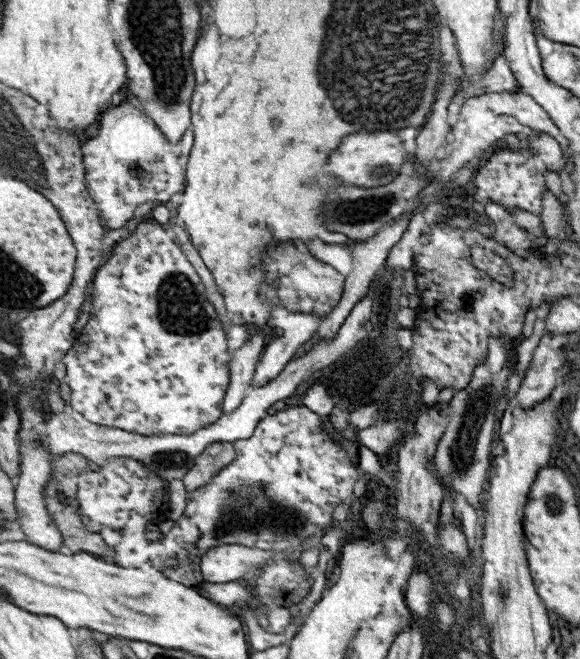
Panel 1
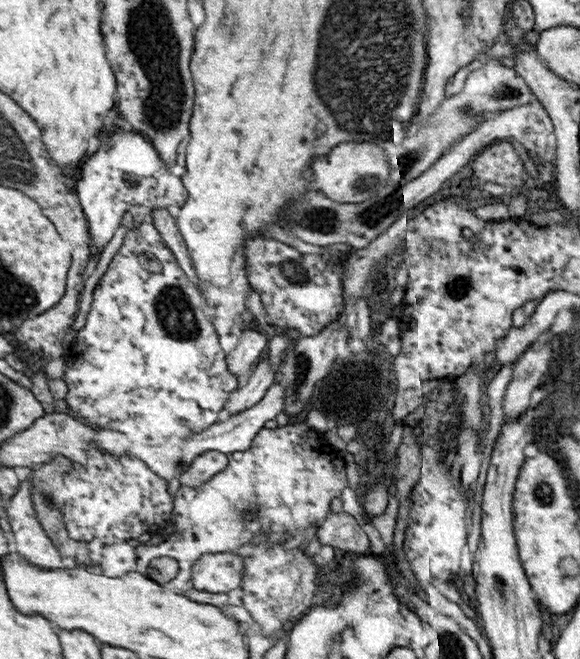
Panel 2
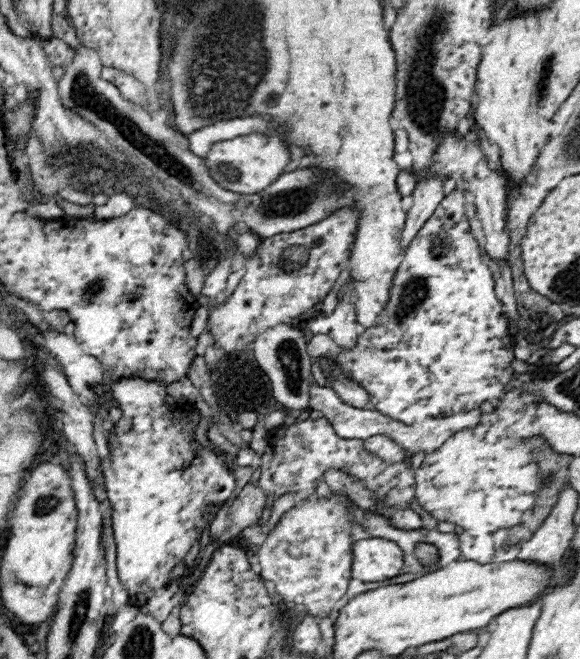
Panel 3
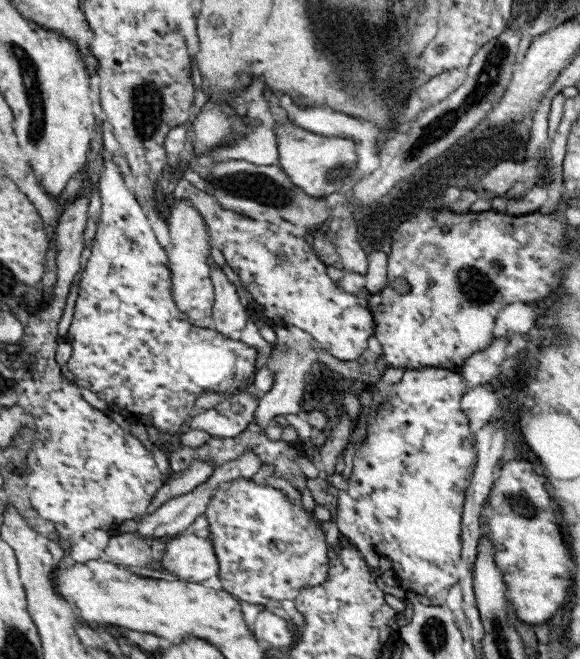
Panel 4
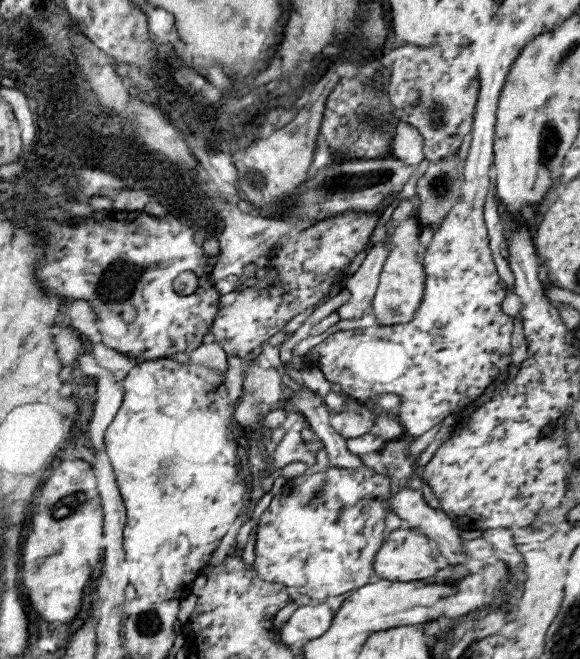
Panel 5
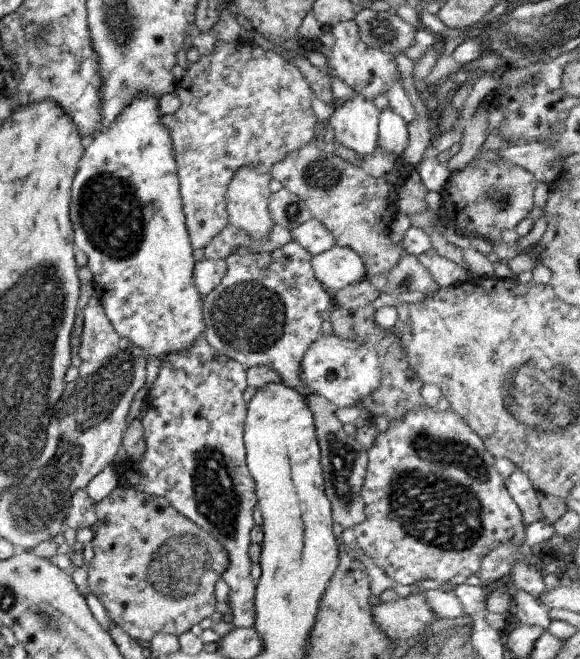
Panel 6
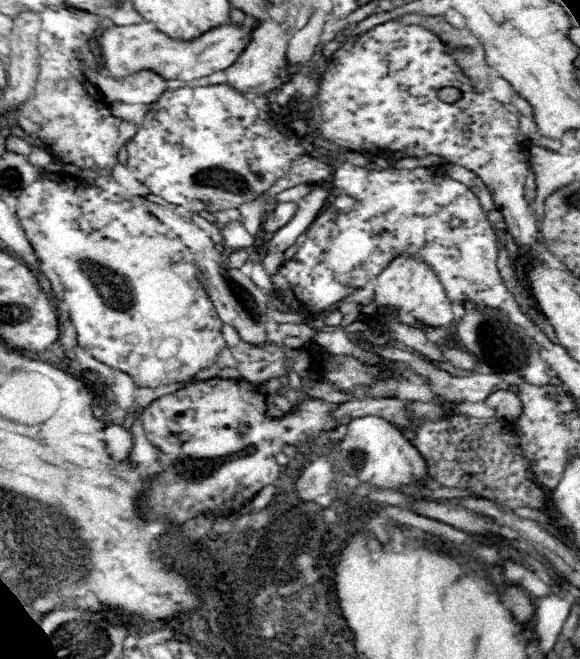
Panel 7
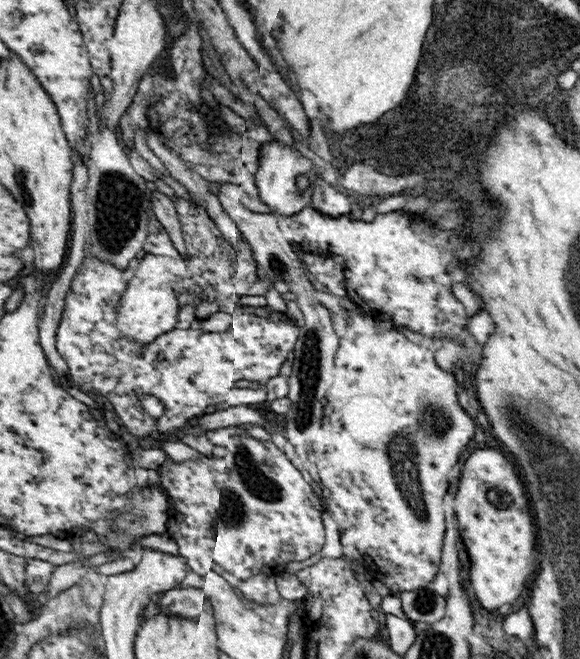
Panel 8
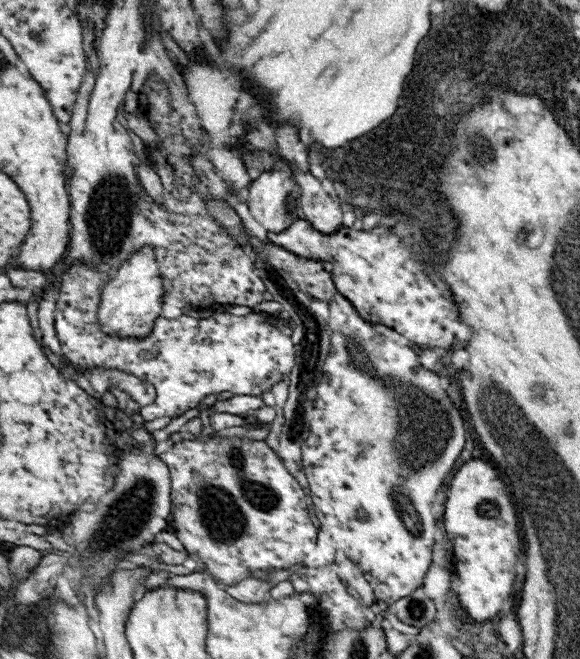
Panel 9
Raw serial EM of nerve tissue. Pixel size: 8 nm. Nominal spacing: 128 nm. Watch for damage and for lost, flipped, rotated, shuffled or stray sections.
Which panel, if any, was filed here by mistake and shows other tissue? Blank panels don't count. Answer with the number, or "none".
6

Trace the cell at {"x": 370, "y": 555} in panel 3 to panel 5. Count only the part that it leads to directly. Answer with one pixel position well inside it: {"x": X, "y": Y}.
{"x": 405, "y": 555}

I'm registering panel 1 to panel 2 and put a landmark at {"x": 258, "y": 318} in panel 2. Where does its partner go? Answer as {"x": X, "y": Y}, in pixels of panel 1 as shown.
{"x": 257, "y": 307}

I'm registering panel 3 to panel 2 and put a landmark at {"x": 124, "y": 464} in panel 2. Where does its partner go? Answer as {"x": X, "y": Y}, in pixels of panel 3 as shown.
{"x": 456, "y": 453}

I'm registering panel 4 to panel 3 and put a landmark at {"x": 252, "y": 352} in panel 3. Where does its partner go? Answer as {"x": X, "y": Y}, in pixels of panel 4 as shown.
{"x": 327, "y": 352}

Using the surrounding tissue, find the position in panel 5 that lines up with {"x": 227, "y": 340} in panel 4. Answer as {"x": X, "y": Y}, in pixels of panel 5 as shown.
{"x": 352, "y": 340}

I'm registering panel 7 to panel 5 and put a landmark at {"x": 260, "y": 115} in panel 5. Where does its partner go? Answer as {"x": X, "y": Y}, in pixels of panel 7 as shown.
{"x": 393, "y": 520}

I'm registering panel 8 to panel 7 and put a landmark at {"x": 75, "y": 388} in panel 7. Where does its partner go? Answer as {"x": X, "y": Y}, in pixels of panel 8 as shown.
{"x": 500, "y": 398}

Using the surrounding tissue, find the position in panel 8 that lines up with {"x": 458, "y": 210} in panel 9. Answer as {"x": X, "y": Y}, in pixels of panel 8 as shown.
{"x": 460, "y": 199}

